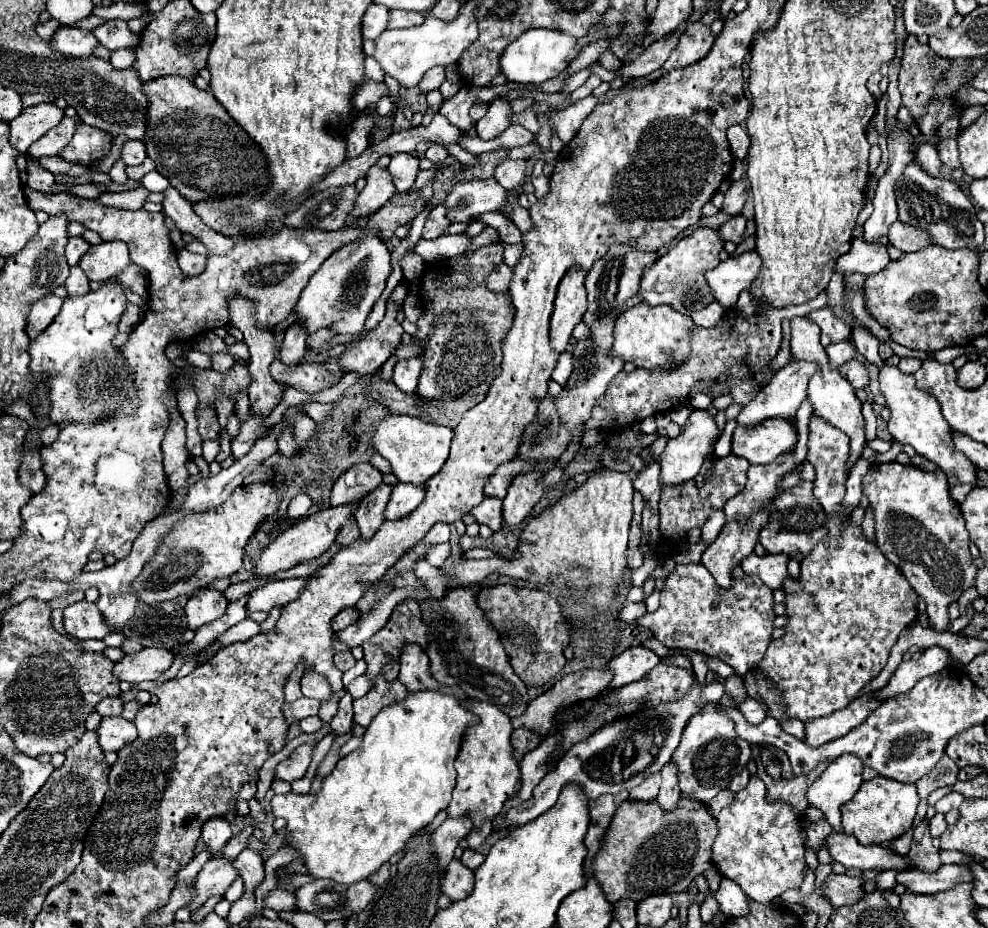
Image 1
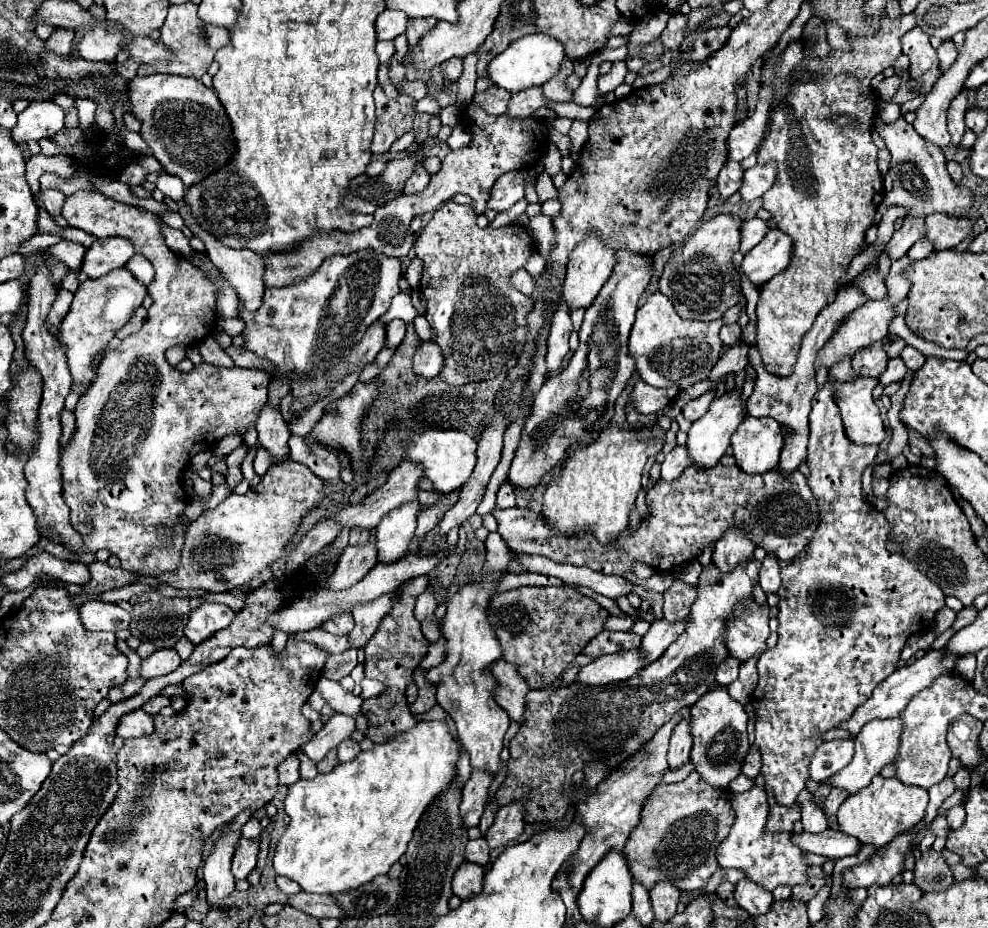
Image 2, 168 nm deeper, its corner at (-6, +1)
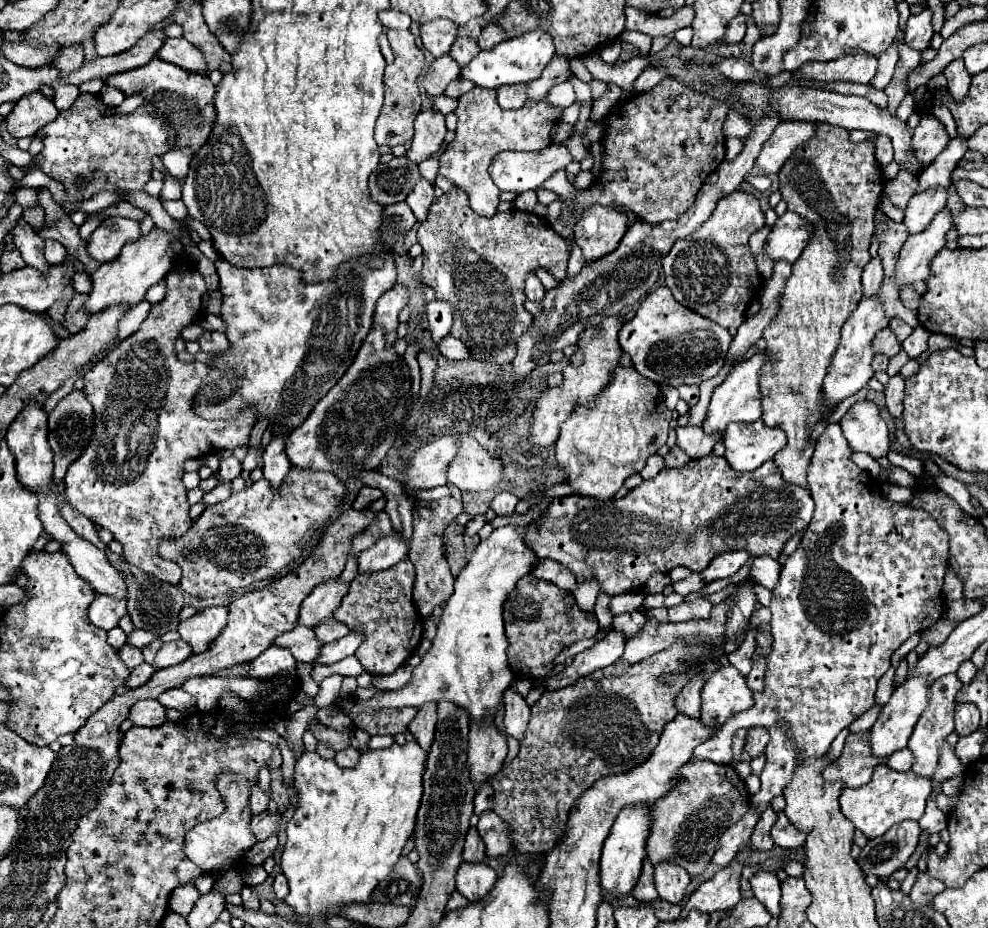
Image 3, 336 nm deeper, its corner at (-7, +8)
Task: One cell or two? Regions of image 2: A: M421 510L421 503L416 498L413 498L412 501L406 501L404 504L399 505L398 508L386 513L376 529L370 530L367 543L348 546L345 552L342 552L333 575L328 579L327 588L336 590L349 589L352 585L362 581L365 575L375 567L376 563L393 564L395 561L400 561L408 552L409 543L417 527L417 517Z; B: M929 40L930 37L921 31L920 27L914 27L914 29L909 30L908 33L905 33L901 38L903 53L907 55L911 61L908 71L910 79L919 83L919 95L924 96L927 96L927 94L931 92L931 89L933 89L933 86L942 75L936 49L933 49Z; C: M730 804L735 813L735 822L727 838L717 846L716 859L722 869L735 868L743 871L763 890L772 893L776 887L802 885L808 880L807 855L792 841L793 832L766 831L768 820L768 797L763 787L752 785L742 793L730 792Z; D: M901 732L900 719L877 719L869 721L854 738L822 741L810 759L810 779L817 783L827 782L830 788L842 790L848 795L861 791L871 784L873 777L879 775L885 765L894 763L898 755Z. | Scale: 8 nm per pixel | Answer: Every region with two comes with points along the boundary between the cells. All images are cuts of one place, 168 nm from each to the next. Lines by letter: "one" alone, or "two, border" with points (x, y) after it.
A: two, border (376, 529), (376, 558), (378, 561)
B: one
C: one
D: two, border (854, 738), (850, 761), (837, 770), (827, 781)

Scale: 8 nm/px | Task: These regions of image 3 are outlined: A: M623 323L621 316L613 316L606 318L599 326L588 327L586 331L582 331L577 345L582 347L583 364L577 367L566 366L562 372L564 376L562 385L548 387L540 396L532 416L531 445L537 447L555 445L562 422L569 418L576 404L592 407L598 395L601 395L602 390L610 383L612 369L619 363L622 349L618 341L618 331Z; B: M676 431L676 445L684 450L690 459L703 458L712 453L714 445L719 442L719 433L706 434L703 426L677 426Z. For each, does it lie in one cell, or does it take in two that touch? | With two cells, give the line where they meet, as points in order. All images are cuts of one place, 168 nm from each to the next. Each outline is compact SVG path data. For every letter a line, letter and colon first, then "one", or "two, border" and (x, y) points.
A: one
B: one

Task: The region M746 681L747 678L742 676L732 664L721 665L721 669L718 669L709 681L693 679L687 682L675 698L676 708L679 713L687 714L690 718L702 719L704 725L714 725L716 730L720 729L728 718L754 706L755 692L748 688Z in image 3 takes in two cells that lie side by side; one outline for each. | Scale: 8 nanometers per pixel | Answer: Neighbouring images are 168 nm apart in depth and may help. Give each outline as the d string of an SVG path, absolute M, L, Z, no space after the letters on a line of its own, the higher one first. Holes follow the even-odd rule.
M732 664L721 669L705 681L701 691L701 719L704 725L720 729L728 718L754 706L754 694L748 688L747 678Z
M693 679L682 688L680 694L675 698L678 712L687 714L690 718L701 719L701 691L705 681Z

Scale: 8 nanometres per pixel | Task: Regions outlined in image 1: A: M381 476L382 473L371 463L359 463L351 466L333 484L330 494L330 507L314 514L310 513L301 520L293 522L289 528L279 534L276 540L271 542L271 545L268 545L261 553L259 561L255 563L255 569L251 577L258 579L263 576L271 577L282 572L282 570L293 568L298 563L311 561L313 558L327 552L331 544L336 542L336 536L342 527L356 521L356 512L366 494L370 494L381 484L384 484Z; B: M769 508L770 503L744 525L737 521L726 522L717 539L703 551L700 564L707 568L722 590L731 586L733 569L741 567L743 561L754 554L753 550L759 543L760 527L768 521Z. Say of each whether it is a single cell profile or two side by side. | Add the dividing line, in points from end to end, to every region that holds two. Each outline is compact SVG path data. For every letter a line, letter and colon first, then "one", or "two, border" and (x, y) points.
A: two, border (360, 501), (356, 500), (330, 507)
B: one

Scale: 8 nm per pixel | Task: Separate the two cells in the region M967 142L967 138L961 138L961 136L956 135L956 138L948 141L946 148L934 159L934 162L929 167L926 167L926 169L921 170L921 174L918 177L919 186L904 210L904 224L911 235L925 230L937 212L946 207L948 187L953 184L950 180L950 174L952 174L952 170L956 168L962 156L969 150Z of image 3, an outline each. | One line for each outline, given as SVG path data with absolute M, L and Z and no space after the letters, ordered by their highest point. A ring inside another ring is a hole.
M957 135L956 138L950 139L944 151L934 159L934 162L926 169L921 170L916 193L924 192L931 187L951 186L953 183L950 180L950 174L952 174L952 170L956 168L962 156L969 150L967 142L967 138L961 138Z
M936 186L914 193L904 210L904 224L910 234L917 234L930 225L937 212L946 207L948 187Z

